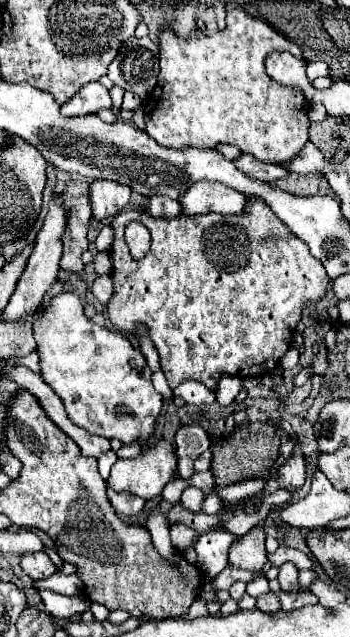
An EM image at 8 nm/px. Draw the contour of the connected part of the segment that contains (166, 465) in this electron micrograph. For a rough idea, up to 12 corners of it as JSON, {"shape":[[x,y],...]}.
{"shape":[[164,437],[136,459],[118,459],[108,481],[142,499],[162,493],[176,473]]}

